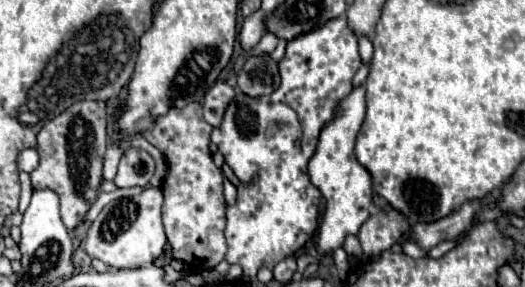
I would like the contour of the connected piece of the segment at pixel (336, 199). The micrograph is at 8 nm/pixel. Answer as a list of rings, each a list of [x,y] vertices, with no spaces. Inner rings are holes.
[[[363,84],[353,88],[341,102],[337,104],[337,112],[331,122],[319,134],[317,148],[313,158],[309,160],[309,178],[321,190],[325,198],[325,214],[319,226],[319,252],[333,252],[343,246],[347,234],[357,234],[361,224],[369,218],[371,202],[373,202],[373,178],[369,170],[365,170],[355,158],[355,138],[365,118],[365,88]]]

